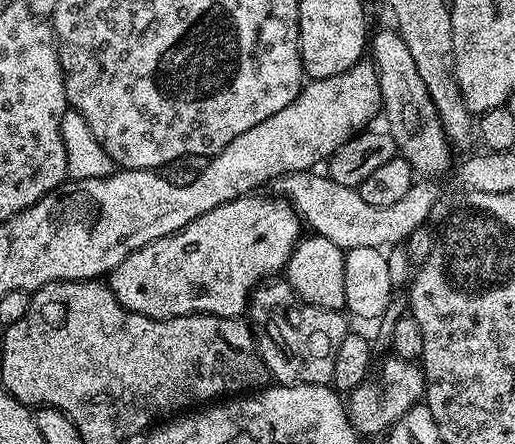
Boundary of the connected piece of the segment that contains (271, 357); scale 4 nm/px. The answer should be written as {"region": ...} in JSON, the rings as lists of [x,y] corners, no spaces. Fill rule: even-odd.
{"region":[[[284,280],[274,281],[259,285],[248,303],[248,315],[250,314],[251,318],[249,321],[252,323],[258,353],[261,354],[262,361],[266,363],[267,371],[272,375],[273,381],[278,384],[316,384],[321,386],[329,383],[332,368],[336,365],[336,352],[339,350],[344,336],[348,333],[347,315],[341,310],[329,310],[308,304],[302,301],[296,291]]]}

